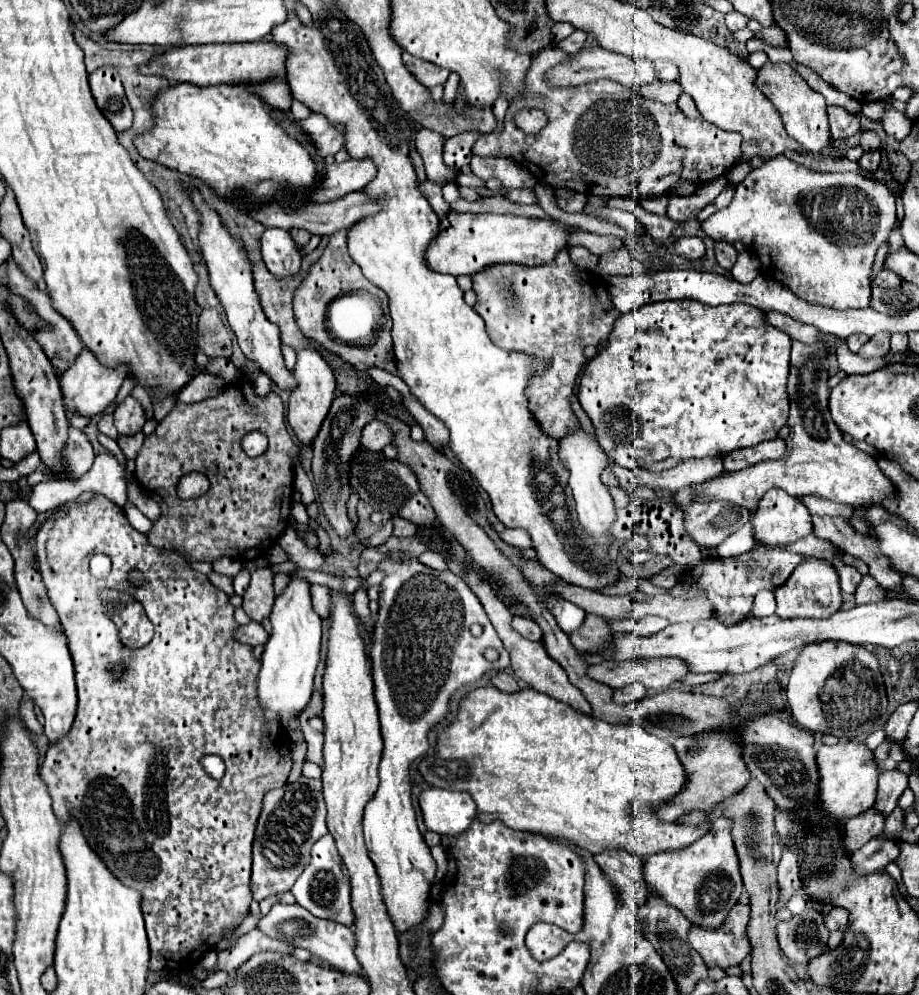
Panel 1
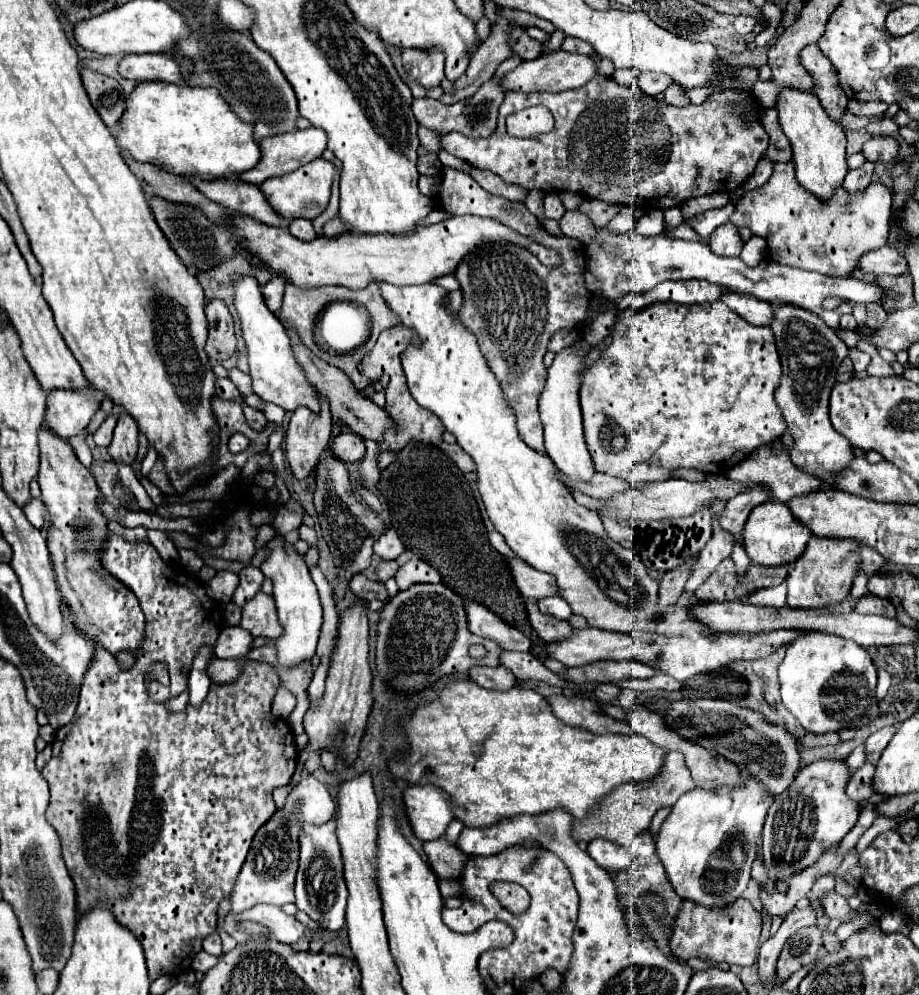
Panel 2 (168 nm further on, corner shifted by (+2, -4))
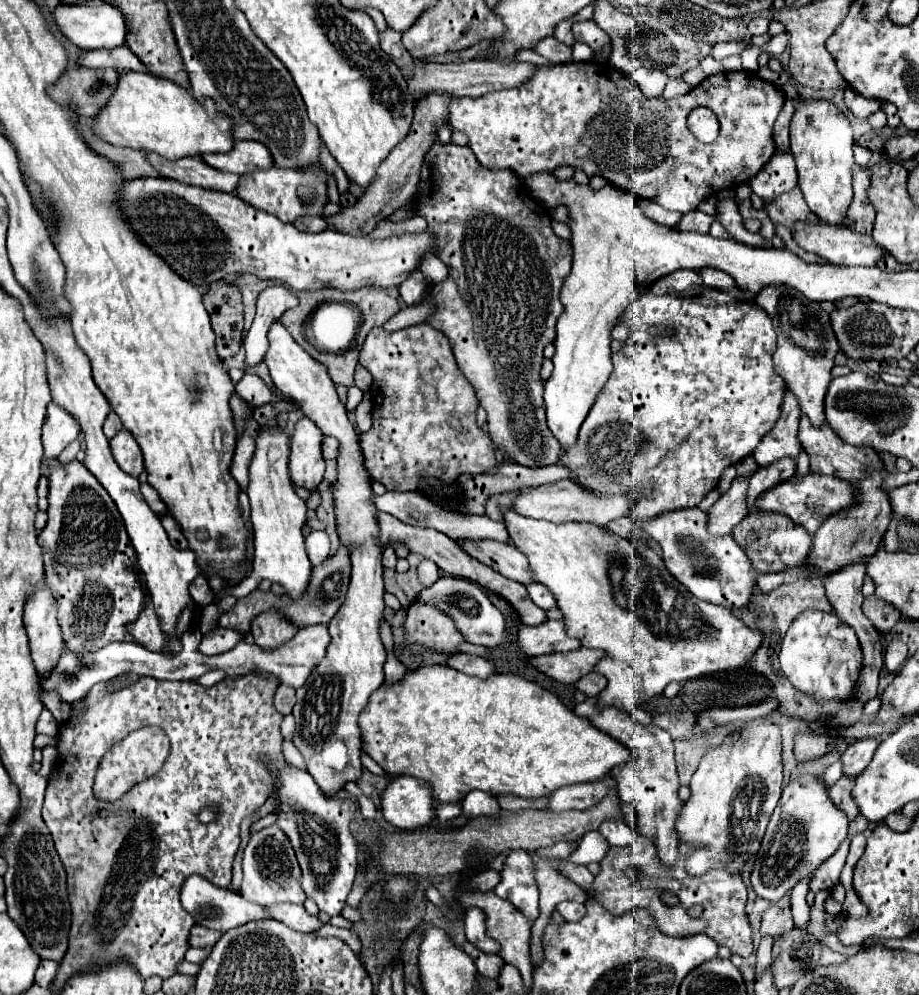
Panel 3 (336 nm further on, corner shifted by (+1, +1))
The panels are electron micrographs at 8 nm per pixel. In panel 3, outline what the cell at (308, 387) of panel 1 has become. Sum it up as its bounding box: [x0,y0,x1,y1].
[290,417,324,491]

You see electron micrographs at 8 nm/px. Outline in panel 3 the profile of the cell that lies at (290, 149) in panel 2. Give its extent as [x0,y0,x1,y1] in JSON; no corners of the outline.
[202,141,274,175]

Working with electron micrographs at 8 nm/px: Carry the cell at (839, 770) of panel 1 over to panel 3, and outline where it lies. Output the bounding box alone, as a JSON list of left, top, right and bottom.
[750,773,850,903]

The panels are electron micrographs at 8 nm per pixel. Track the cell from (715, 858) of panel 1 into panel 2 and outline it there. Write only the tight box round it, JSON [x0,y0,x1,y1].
[657,766,773,906]

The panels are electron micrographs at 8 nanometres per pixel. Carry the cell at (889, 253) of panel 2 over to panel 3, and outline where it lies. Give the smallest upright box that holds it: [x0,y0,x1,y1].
[792,223,886,267]

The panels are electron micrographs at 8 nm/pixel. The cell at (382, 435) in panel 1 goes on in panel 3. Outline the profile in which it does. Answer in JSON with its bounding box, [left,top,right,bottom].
[322,437,340,459]

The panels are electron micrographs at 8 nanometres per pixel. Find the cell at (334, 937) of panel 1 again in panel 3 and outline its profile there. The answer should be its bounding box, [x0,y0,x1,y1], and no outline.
[180,875,272,933]

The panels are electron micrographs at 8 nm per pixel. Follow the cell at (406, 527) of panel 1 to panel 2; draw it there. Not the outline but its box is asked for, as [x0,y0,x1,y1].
[375,528,405,560]

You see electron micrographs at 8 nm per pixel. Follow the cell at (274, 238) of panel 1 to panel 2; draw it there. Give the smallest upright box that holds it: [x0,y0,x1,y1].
[263,276,285,312]

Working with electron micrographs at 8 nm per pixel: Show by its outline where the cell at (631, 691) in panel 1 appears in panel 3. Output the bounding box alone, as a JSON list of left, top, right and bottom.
[576,671,606,697]

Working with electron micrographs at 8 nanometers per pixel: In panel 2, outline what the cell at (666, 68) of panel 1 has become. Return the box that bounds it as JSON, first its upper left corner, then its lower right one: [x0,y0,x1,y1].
[637,72,673,98]

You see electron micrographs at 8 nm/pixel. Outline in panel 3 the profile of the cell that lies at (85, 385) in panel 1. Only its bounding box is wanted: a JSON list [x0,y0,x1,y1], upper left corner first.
[42,401,80,465]

